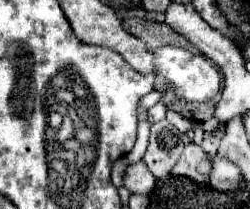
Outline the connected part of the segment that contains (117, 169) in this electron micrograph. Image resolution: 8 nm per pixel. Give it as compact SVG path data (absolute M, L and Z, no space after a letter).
M126 157L124 158L124 161L121 159L121 161L119 160L115 162L114 165L112 166L111 182L116 188L120 188L123 186L122 178L124 171L127 167L127 164L125 164L125 159Z

